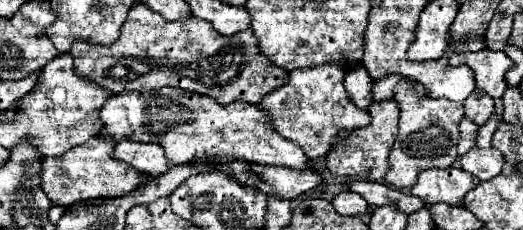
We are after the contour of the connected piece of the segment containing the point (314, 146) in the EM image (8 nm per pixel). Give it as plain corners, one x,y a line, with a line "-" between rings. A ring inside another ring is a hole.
323,64
313,70
311,68
293,70
289,74
287,84
273,90
259,102
259,110
263,110
267,114
273,130
279,136
297,142
311,160
323,158
323,156
327,156
327,152
333,144
333,138
339,132
363,128
371,122
369,112
357,108
351,102
347,90
343,86
345,76
347,76
347,68
337,66
337,64
-
329,66
335,66
333,72

